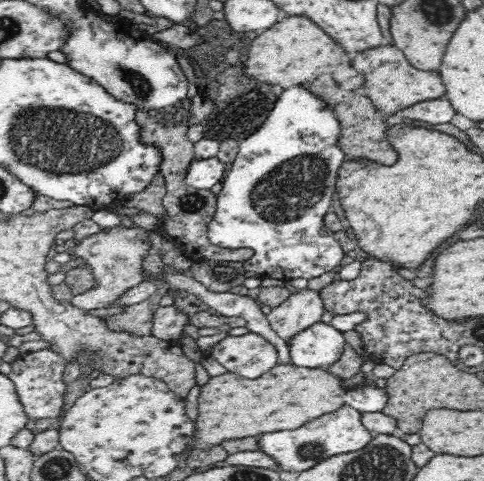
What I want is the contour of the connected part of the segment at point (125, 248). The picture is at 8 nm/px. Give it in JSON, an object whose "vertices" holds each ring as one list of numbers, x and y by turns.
{"vertices":[[114,227,108,233,96,233,88,239,76,243,73,255,76,261,81,261,90,266,96,286,90,287,88,291,75,295,72,305,80,309,97,309,99,312,103,307,112,307,129,289,140,285,145,280,140,275,143,269,143,257,148,255,150,243,146,230,134,227,134,229,124,229,124,227]]}

